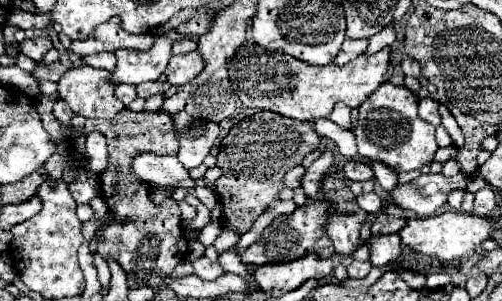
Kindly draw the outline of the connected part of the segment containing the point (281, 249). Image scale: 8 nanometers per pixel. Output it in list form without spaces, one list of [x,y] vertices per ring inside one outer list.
[[[315,200],[303,206],[297,206],[297,210],[289,216],[277,216],[259,236],[259,240],[255,244],[251,244],[245,252],[243,252],[243,262],[245,264],[279,264],[279,262],[291,262],[295,258],[301,258],[305,254],[317,254],[321,260],[329,260],[335,252],[333,252],[333,244],[329,242],[325,224],[329,218],[329,208],[331,204],[325,200]]]

